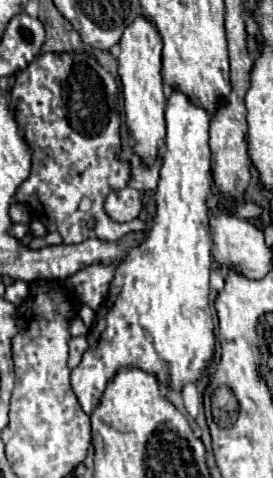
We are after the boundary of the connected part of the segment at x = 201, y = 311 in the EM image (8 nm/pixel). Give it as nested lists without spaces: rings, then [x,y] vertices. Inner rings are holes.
[[[174,89],[166,107],[166,153],[162,157],[160,183],[156,189],[156,215],[148,239],[132,249],[124,263],[116,267],[110,291],[96,313],[96,323],[88,331],[88,349],[78,367],[70,373],[72,389],[86,415],[98,407],[104,387],[120,369],[138,367],[152,373],[158,383],[180,391],[186,383],[198,383],[214,357],[214,325],[208,305],[208,275],[210,275],[210,227],[206,199],[212,189],[212,155],[208,145],[210,117],[204,109],[194,107],[186,95]]]

